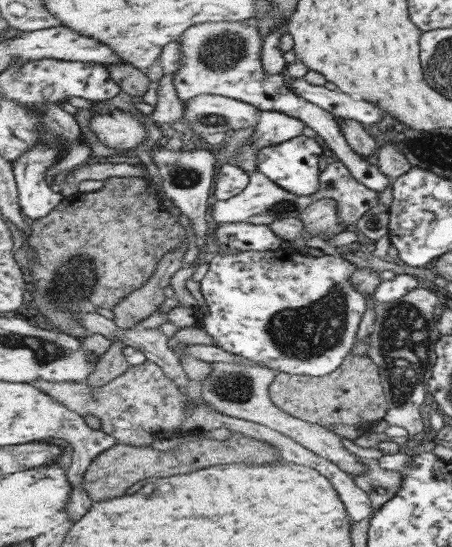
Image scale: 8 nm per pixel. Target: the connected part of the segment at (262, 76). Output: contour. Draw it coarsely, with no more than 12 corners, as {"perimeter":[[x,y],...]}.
{"perimeter":[[205,22],[180,36],[185,104],[228,96],[306,122],[361,184],[393,186],[335,115],[266,74],[259,24]]}

